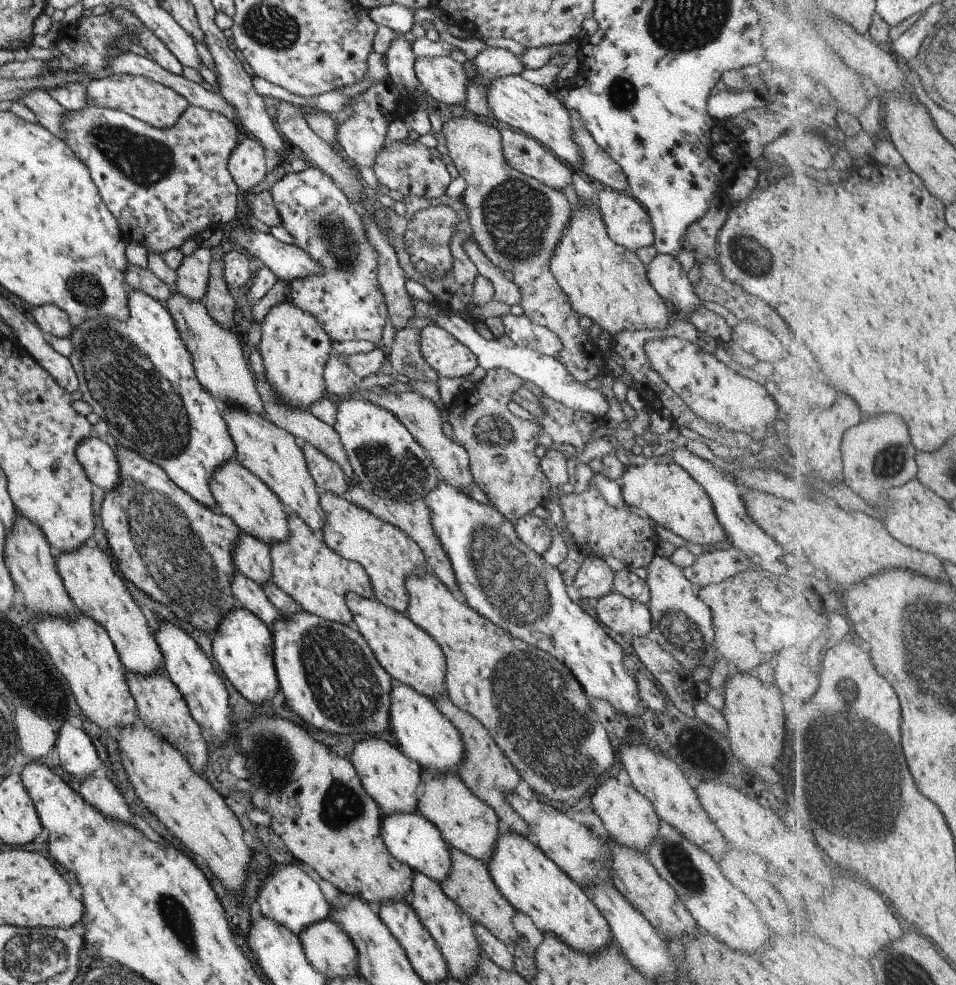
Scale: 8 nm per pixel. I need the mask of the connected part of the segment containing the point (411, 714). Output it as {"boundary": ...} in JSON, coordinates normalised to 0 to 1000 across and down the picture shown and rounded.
{"boundary":[[[409,690],[406,717],[406,737],[415,751],[416,759],[434,773],[440,782],[464,785],[477,784],[484,768],[484,754],[478,740],[454,716],[453,711],[433,702],[425,694]]]}

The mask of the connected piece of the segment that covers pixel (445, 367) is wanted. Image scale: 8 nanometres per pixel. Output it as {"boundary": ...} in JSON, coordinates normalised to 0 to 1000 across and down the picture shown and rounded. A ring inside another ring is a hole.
{"boundary":[[[453,329],[439,335],[437,348],[442,365],[459,383],[482,384],[500,371],[497,361],[487,351]]]}

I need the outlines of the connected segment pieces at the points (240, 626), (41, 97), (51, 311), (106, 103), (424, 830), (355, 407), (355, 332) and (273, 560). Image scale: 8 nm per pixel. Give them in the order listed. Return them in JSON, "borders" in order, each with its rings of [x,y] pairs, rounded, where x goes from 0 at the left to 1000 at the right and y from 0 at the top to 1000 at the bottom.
{"borders":[[[[246,615],[238,620],[228,632],[224,645],[221,646],[221,661],[225,672],[233,681],[235,688],[244,694],[244,698],[260,713],[281,713],[288,703],[292,703],[285,670],[285,647],[282,640],[269,625]]],[[[39,89],[39,91],[32,91],[32,93],[24,95],[19,103],[35,114],[38,125],[66,143],[68,134],[64,130],[64,118],[69,113],[51,95]]],[[[55,309],[35,313],[31,322],[45,339],[60,343],[71,343],[76,332],[76,325]]],[[[133,75],[100,77],[98,80],[92,80],[89,102],[91,102],[91,107],[99,106],[107,110],[124,112],[156,128],[168,131],[181,128],[198,108],[194,99],[181,93],[179,89],[159,83],[152,77]]],[[[436,822],[399,828],[396,845],[402,860],[414,874],[425,877],[431,884],[446,887],[458,896],[468,889],[471,880],[469,858],[457,840]]],[[[368,401],[365,406],[353,408],[347,434],[361,456],[373,489],[383,502],[429,511],[444,507],[449,496],[459,488],[458,479],[423,430],[401,413]]],[[[320,170],[319,173],[311,176],[298,176],[295,181],[292,181],[292,183],[286,187],[286,190],[280,195],[285,201],[286,209],[292,218],[293,229],[298,231],[298,234],[303,238],[306,250],[311,250],[311,252],[317,254],[317,256],[319,256],[327,266],[332,266],[332,270],[336,272],[334,278],[319,280],[319,282],[311,282],[310,284],[304,284],[300,287],[300,290],[302,290],[302,303],[300,303],[300,307],[306,309],[309,313],[313,313],[313,315],[325,319],[325,321],[334,327],[334,331],[336,331],[338,337],[344,341],[346,348],[358,347],[359,345],[386,345],[386,347],[389,347],[392,351],[399,350],[399,347],[401,346],[399,344],[399,336],[403,329],[403,323],[406,322],[406,317],[404,316],[401,298],[399,298],[395,292],[395,287],[393,286],[393,256],[388,252],[388,249],[382,242],[378,219],[372,209],[364,203],[342,177],[339,177],[331,170]]],[[[298,517],[301,543],[298,548],[286,549],[281,557],[282,589],[298,601],[318,621],[337,629],[367,634],[368,625],[360,610],[362,601],[392,608],[387,591],[377,573],[358,568],[338,549],[325,541],[324,536],[306,520]]]]}

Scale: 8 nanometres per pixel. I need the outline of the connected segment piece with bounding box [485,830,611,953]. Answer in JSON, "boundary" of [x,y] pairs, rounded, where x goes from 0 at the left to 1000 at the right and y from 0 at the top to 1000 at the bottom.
{"boundary":[[[535,843],[522,846],[507,876],[526,912],[539,925],[553,930],[567,948],[578,947],[595,962],[609,968],[628,966],[629,961],[639,956],[636,938],[613,905],[575,874],[554,852]]]}

